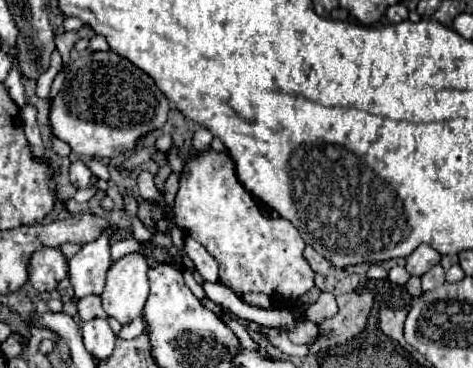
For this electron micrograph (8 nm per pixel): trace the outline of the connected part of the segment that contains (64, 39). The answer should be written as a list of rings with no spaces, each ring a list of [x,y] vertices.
[[[77,30],[55,34],[55,44],[57,44],[57,50],[61,52],[62,56],[62,67],[68,66],[71,50],[73,50],[73,46],[75,46],[77,40],[79,40],[79,32]]]

